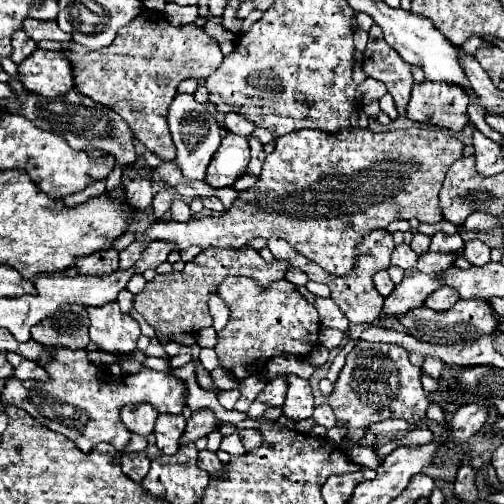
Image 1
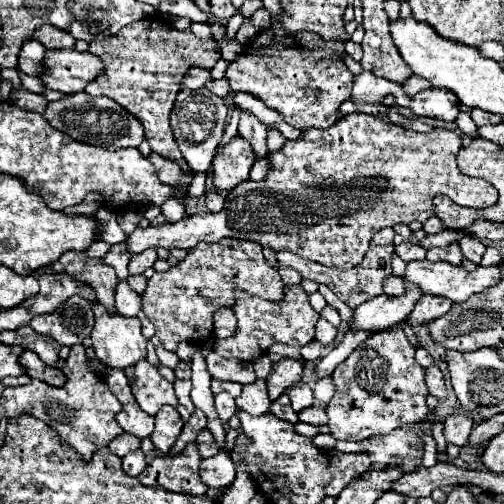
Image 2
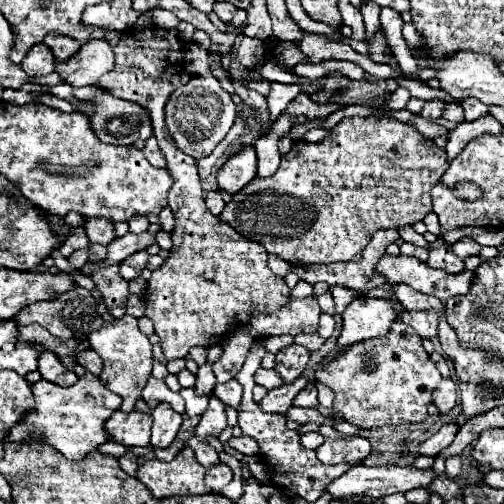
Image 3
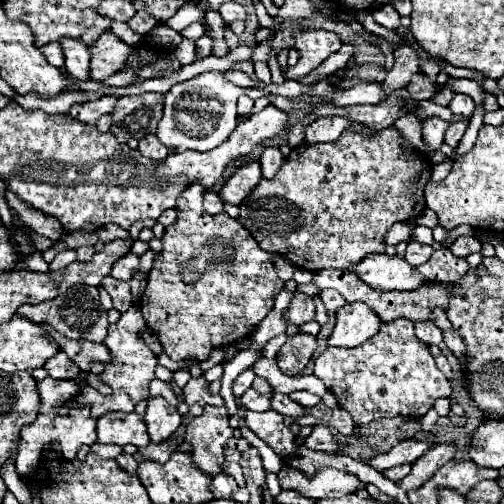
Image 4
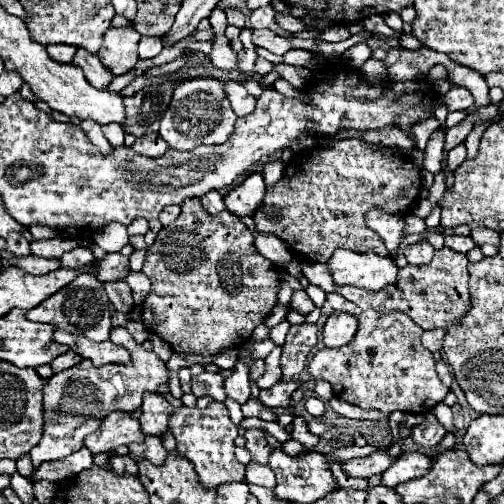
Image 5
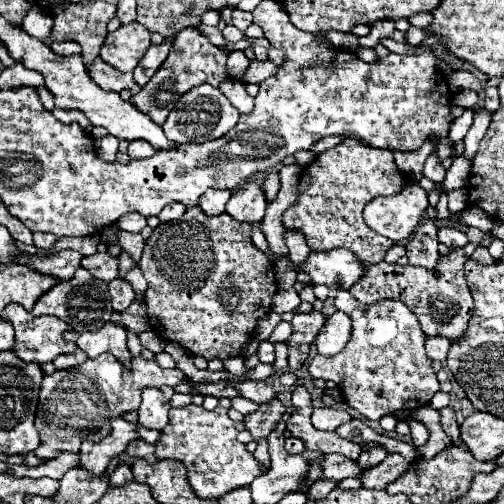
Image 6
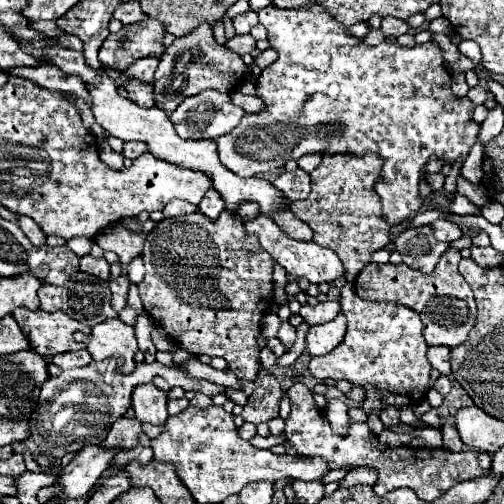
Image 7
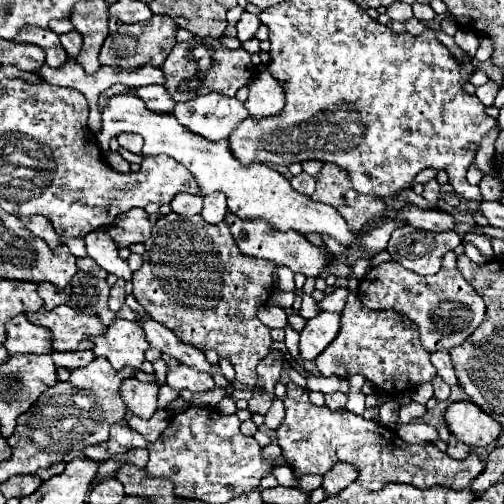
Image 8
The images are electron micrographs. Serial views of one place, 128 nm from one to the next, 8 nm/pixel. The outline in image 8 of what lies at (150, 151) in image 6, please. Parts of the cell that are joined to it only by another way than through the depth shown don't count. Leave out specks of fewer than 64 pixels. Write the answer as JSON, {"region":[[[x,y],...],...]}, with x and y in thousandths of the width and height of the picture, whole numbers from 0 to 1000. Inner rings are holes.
{"region":[[[242,262],[238,270],[230,270],[230,278],[238,282],[242,294],[250,294],[250,298],[258,298],[266,306],[278,306],[278,298],[282,298],[282,274],[262,266],[262,262]]]}

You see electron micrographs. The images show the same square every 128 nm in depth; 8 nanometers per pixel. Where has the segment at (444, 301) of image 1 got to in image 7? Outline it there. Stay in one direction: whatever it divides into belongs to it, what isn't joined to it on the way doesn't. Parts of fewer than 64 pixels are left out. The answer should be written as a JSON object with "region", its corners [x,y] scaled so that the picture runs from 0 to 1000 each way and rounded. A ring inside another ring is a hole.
{"region":[[[857,687],[857,690],[849,690],[849,718],[873,742],[881,742],[881,746],[897,742],[897,734],[893,734],[893,690],[885,690],[885,687]]]}

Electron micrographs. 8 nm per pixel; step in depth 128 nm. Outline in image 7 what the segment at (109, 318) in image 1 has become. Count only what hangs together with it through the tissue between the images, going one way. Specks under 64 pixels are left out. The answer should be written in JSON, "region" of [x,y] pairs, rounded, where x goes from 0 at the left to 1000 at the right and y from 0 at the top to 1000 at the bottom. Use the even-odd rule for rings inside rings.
{"region":[[[212,710],[202,718],[179,718],[167,730],[127,734],[115,746],[99,750],[79,778],[75,806],[67,810],[60,825],[60,865],[44,877],[24,877],[28,897],[48,901],[60,897],[63,905],[87,901],[115,913],[127,909],[139,897],[155,897],[163,885],[175,881],[198,881],[218,845],[246,825],[246,817],[258,810],[258,782],[274,762],[302,758],[306,746],[321,746],[337,766],[357,766],[365,774],[401,778],[409,786],[440,782],[444,770],[429,766],[413,754],[389,754],[373,746],[357,726],[325,726],[317,718],[306,722],[274,722],[262,742],[240,746],[240,718],[232,710]]]}

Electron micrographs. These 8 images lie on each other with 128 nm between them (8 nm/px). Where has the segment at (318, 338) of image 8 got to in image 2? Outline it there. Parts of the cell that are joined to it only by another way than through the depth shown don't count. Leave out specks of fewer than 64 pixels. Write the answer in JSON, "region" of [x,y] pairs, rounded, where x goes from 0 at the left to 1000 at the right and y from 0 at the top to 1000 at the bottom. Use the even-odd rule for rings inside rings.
{"region":[[[813,560],[806,563],[802,587],[746,587],[738,595],[726,595],[726,603],[714,603],[702,615],[702,631],[694,643],[694,655],[722,655],[722,659],[754,659],[778,647],[790,647],[806,635],[806,627],[817,619],[821,603],[837,587],[837,575]]]}

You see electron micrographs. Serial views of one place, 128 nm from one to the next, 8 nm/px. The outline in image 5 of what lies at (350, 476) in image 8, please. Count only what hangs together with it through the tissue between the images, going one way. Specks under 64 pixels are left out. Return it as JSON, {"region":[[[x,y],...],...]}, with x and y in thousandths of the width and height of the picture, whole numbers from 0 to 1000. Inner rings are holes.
{"region":[[[833,897],[821,901],[794,901],[778,925],[770,933],[758,937],[758,964],[782,968],[794,956],[817,952],[817,948],[833,948],[841,944],[841,937],[857,925],[857,905],[841,905]]]}

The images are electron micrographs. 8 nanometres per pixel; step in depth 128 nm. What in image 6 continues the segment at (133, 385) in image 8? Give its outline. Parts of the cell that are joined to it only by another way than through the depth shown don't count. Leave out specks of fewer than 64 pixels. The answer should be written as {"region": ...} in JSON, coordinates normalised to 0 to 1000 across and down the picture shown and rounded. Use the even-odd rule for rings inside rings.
{"region":[[[286,770],[282,802],[274,810],[274,841],[302,853],[321,853],[333,841],[333,813],[337,802],[313,770]]]}

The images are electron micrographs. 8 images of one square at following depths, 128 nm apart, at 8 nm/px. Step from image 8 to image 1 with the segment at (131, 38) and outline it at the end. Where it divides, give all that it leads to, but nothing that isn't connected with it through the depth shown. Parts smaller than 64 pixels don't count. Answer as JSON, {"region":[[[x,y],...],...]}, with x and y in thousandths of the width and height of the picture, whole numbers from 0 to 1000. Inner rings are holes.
{"region":[[[71,99],[40,131],[40,163],[67,187],[107,194],[147,175],[143,131],[127,103]]]}

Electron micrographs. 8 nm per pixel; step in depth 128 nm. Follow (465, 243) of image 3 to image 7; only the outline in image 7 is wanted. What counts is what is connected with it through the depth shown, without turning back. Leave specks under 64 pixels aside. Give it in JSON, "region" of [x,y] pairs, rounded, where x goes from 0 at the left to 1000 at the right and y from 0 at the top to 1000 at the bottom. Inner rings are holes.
{"region":[[[865,437],[865,440],[857,440],[853,448],[857,448],[861,468],[865,468],[873,480],[901,480],[901,476],[909,476],[909,472],[921,464],[905,444],[897,444],[897,440],[889,440],[889,437]]]}

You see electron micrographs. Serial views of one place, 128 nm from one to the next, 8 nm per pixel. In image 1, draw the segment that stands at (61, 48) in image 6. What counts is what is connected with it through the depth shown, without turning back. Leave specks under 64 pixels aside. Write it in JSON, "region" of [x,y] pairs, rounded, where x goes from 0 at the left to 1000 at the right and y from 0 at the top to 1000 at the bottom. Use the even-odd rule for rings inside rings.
{"region":[[[36,60],[36,63],[24,71],[24,111],[20,111],[20,115],[24,115],[32,127],[40,127],[40,123],[48,123],[71,95],[75,95],[71,83],[67,83],[63,75],[56,75],[52,63]]]}

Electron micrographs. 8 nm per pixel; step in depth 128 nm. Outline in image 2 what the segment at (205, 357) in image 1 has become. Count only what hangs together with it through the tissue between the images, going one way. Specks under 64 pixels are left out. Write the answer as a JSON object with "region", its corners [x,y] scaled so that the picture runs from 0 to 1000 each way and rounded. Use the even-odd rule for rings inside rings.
{"region":[[[417,698],[409,706],[409,722],[413,722],[413,738],[421,742],[421,750],[440,754],[440,758],[460,754],[460,758],[476,758],[476,762],[500,762],[512,754],[500,722],[488,726],[488,718],[480,718],[472,710],[440,710],[429,698]]]}

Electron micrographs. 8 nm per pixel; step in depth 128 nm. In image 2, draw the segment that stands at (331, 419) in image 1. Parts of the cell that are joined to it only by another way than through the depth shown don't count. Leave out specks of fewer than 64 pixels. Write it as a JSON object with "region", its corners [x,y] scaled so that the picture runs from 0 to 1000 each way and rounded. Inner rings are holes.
{"region":[[[615,806],[615,810],[603,810],[599,817],[591,817],[591,833],[623,841],[623,845],[651,841],[651,825],[647,825],[643,810],[631,810],[631,806]]]}

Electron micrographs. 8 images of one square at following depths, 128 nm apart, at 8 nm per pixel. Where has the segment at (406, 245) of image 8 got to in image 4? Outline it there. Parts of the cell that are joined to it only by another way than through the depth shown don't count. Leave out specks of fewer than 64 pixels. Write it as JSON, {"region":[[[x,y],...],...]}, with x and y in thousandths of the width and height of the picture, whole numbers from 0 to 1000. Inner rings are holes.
{"region":[[[821,476],[810,480],[810,496],[806,496],[810,524],[817,524],[817,528],[841,524],[841,520],[853,516],[853,508],[857,508],[857,488],[833,484],[833,480],[821,480]]]}

